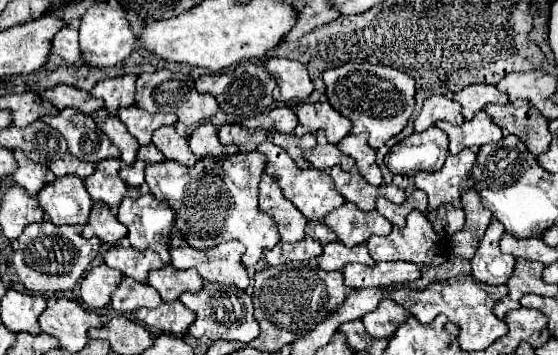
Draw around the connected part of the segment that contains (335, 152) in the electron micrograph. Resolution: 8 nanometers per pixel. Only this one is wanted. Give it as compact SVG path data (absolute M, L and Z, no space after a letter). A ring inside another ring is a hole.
M317 130L315 132L315 138L317 138L317 146L311 148L311 150L305 150L303 152L303 158L317 170L329 170L333 166L341 166L343 170L351 170L353 168L353 158L351 156L345 156L343 152L339 152L339 148L331 142L327 142L325 138L325 132L323 130Z

